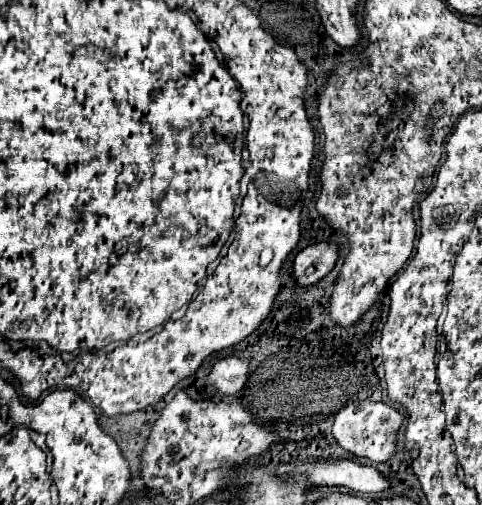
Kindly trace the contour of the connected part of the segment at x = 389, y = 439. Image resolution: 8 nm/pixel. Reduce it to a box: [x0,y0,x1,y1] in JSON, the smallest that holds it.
[332,401,404,463]

